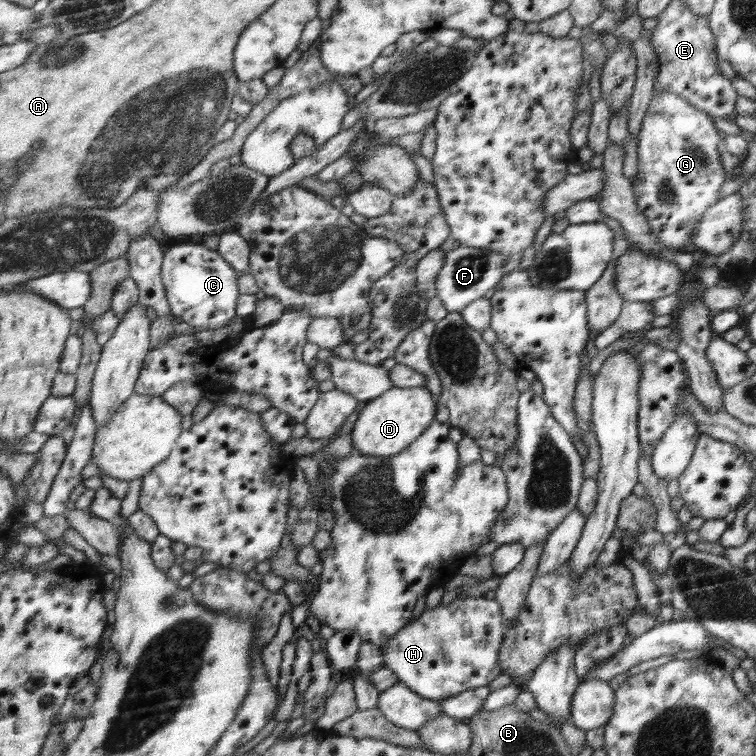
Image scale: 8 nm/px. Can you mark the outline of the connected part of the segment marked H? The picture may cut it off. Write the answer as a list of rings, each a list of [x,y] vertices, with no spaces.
[[[458,596],[452,602],[440,603],[434,608],[424,609],[421,615],[414,617],[412,623],[396,632],[382,646],[384,667],[396,674],[398,681],[430,700],[439,701],[444,697],[456,695],[466,689],[484,687],[496,676],[500,676],[498,668],[499,652],[503,646],[504,632],[503,609],[495,599],[481,597]]]

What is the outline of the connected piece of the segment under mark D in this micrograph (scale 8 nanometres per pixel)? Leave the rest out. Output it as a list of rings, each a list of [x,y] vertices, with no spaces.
[[[392,387],[383,395],[367,401],[358,414],[352,429],[352,445],[354,450],[367,456],[394,456],[406,447],[415,443],[423,433],[431,427],[436,418],[436,398],[427,387]]]

